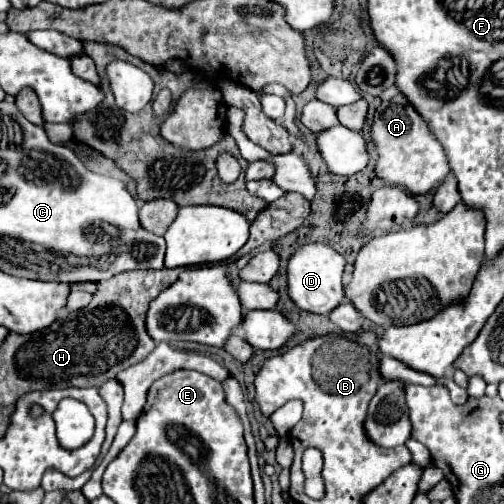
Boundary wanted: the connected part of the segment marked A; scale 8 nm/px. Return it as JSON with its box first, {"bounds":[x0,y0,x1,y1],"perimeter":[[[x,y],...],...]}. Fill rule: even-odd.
{"bounds":[372,93,450,193],"perimeter":[[[398,93],[390,101],[380,103],[374,115],[372,137],[378,147],[376,175],[386,179],[390,185],[400,185],[412,193],[426,193],[436,183],[440,185],[450,173],[448,155],[442,143],[434,137],[426,119],[406,101],[402,93]]]}

